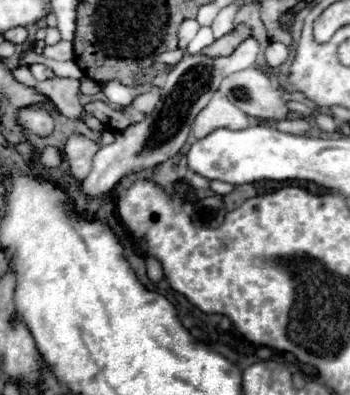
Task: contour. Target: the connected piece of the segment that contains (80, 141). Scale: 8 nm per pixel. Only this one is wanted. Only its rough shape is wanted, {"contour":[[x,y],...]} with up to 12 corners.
{"contour":[[103,132],[101,142],[73,134],[63,154],[75,178],[85,178],[95,152],[113,140]]}

